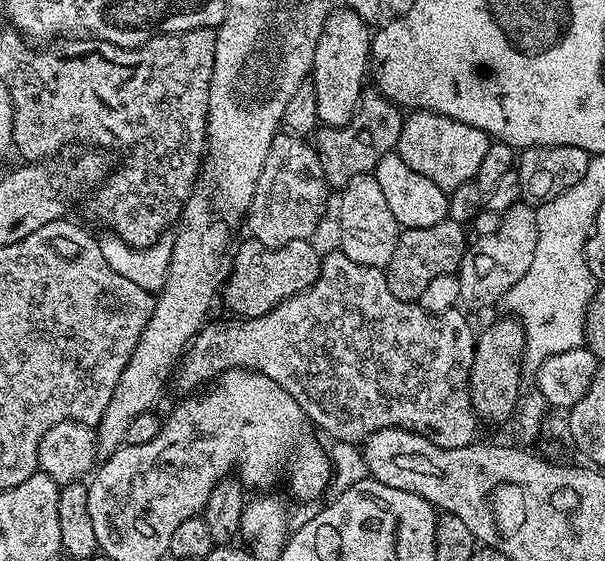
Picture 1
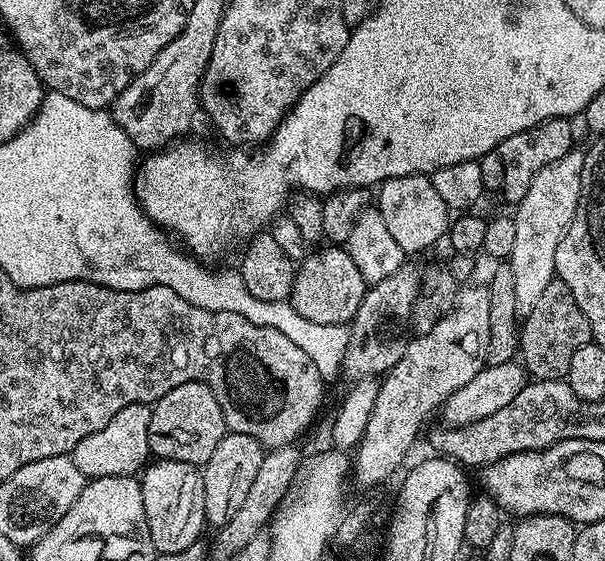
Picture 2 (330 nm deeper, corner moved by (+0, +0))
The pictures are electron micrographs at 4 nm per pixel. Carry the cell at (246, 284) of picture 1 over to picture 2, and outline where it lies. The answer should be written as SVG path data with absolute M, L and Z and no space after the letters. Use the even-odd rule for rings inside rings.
M320 246L296 264L290 303L302 318L310 318L310 322L322 322L322 326L347 325L358 314L365 291L362 274L350 254L340 246Z

